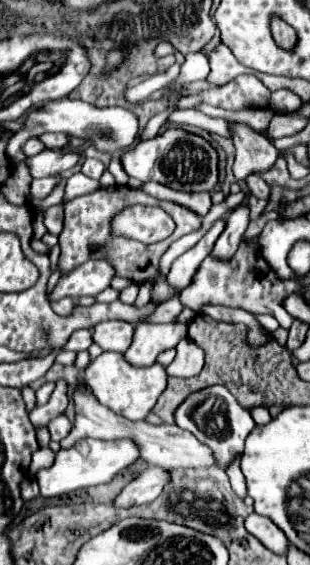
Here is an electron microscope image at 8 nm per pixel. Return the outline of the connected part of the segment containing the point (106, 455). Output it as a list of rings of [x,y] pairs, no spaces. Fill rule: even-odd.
[[[83,440],[69,450],[59,450],[49,468],[41,468],[35,476],[39,485],[40,495],[44,498],[69,494],[79,488],[97,486],[111,482],[123,468],[133,464],[139,458],[139,448],[131,440]]]

